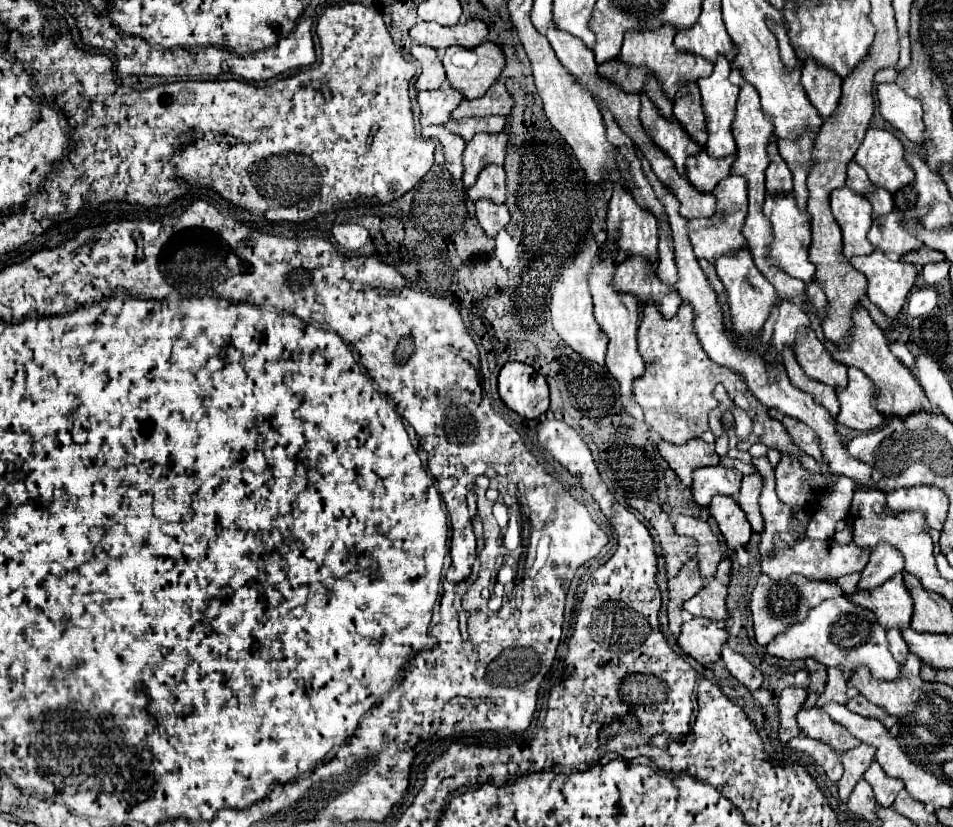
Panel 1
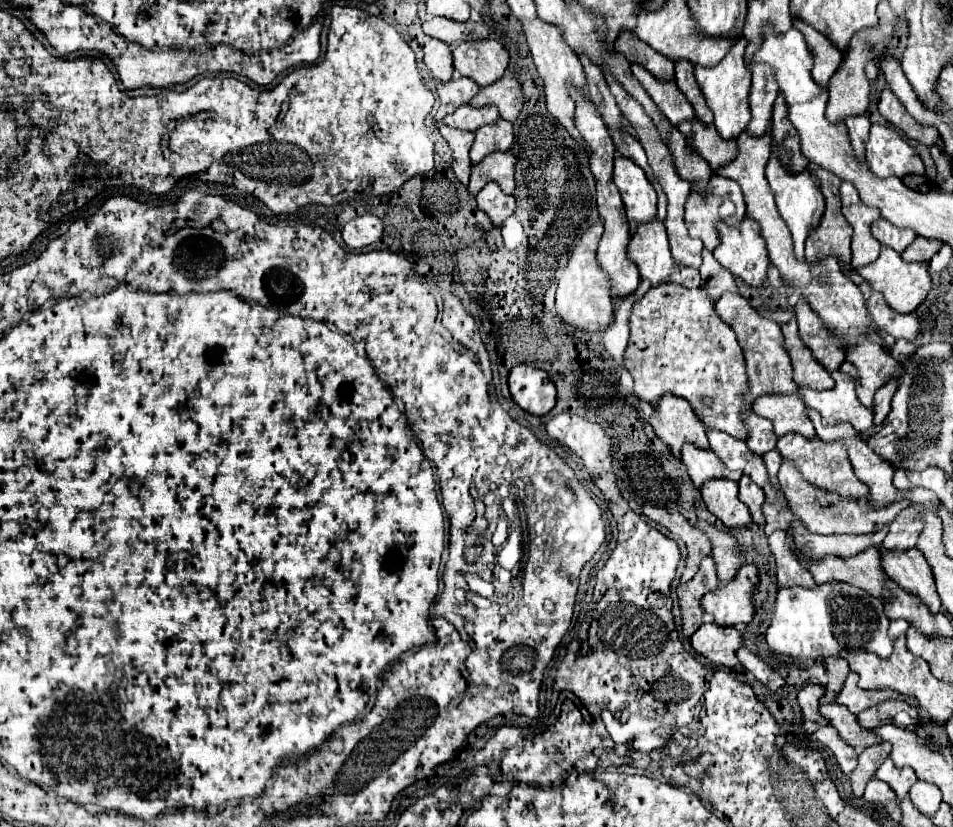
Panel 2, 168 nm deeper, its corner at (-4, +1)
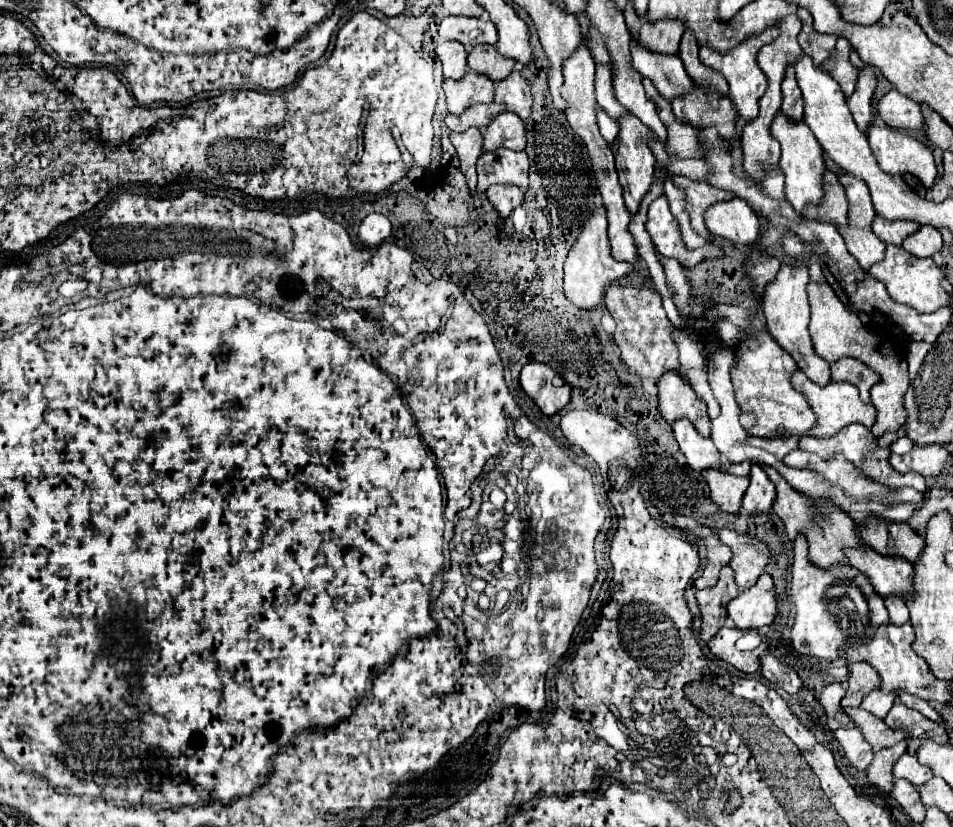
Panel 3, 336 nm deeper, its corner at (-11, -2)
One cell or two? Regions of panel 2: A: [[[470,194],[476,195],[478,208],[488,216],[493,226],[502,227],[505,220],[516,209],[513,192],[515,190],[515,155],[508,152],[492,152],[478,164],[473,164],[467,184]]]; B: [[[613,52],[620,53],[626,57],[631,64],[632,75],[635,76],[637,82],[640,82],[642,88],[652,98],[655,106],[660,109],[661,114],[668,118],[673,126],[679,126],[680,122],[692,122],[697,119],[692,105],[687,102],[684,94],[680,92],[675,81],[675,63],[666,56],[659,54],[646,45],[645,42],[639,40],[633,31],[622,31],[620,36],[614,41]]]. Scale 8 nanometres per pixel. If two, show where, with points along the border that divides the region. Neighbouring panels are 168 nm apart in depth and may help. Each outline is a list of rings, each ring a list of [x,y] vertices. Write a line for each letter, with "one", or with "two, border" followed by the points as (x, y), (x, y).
A: two, border (477, 195), (489, 181), (493, 181), (506, 193), (512, 195)
B: two, border (631, 65), (634, 63), (639, 64), (657, 79), (663, 81), (674, 79)

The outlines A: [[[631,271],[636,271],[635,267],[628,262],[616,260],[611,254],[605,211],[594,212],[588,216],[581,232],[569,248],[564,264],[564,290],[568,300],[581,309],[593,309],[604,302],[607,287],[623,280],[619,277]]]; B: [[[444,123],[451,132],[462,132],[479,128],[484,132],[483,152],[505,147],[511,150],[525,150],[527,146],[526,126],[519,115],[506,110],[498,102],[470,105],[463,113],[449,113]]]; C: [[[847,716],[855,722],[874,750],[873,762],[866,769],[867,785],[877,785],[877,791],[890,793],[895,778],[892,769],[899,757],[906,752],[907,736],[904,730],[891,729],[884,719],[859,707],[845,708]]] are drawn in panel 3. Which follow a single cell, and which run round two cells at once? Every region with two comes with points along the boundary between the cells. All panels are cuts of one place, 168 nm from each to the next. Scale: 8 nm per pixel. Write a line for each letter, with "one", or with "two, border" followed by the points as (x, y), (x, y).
A: one
B: two, border (506, 110), (499, 112), (482, 130)
C: two, border (905, 740), (899, 740), (890, 746), (878, 748), (874, 751)

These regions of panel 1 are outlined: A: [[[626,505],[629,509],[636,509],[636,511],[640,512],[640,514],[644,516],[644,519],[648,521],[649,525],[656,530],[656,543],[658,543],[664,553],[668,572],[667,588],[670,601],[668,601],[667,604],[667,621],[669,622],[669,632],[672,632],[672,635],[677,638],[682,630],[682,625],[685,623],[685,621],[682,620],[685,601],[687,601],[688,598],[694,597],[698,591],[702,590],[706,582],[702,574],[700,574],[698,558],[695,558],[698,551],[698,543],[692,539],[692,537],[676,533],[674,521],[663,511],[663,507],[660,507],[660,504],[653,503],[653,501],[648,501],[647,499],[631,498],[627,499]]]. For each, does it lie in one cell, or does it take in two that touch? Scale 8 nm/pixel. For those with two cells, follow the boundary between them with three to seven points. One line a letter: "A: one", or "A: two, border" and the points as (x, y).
A: two, border (694, 558), (691, 558), (675, 576), (668, 578)

